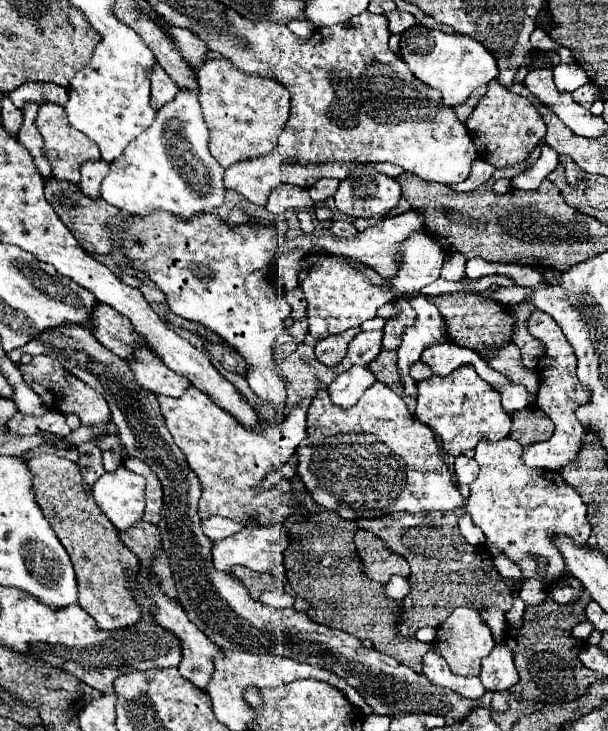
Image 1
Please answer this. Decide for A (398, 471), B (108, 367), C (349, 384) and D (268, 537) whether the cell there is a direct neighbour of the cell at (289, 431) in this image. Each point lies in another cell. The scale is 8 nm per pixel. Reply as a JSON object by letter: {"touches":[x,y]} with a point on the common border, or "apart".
{"A":{"touches":[306,428]},"B":{"touches":[183,455]},"C":"apart","D":{"touches":[262,525]}}

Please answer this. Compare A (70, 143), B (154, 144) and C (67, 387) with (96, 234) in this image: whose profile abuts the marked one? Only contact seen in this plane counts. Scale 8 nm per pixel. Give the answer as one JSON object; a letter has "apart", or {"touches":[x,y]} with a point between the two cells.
{"A":{"touches":[65,181]},"B":{"touches":[112,205]},"C":"apart"}

